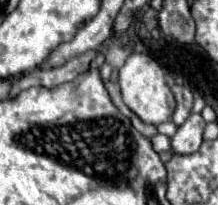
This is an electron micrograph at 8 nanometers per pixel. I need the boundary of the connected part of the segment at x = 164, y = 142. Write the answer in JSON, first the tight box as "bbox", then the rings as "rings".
{"bbox":[150,133,170,153],"rings":[[[156,133],[154,137],[150,137],[150,143],[152,143],[152,149],[158,151],[158,153],[162,153],[162,151],[170,151],[170,137],[166,137],[166,135]]]}

